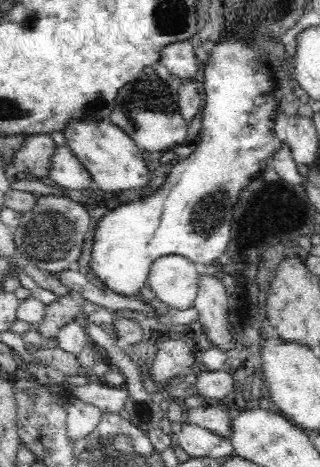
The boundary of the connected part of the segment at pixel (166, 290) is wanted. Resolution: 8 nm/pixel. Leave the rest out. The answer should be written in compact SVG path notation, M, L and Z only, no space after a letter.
M161 256L152 264L146 284L171 311L187 310L198 295L200 273L200 266L185 257Z

